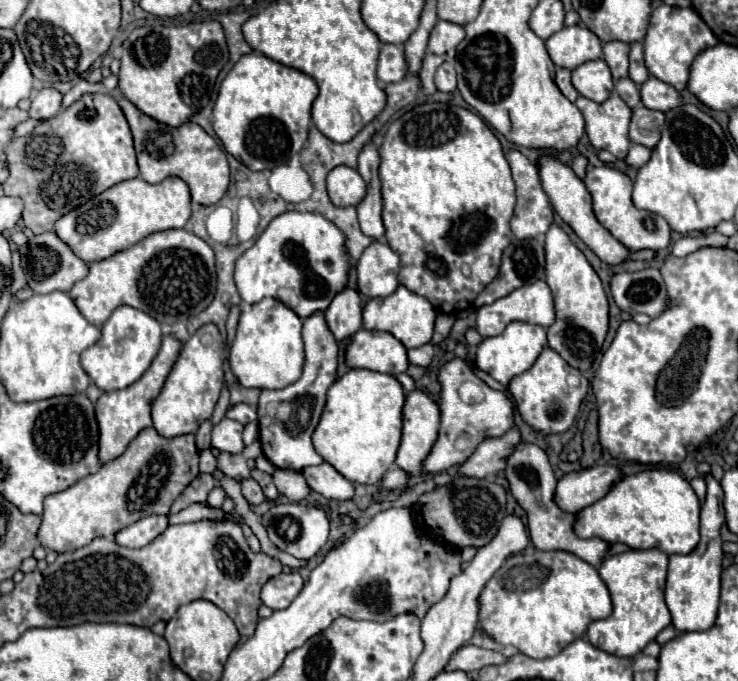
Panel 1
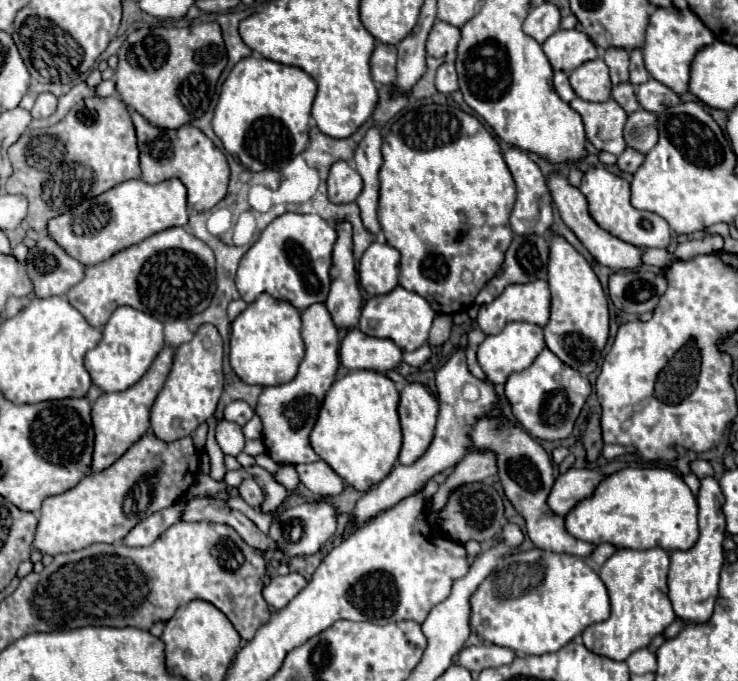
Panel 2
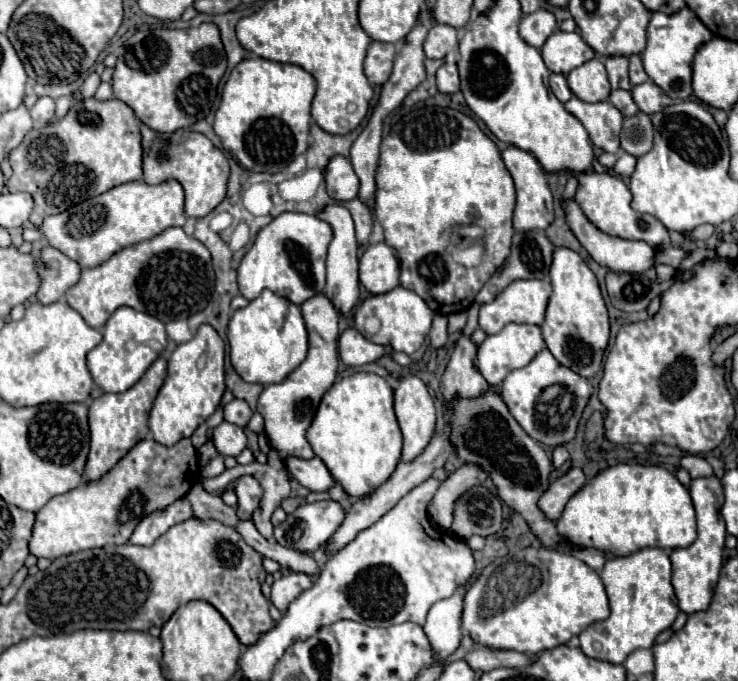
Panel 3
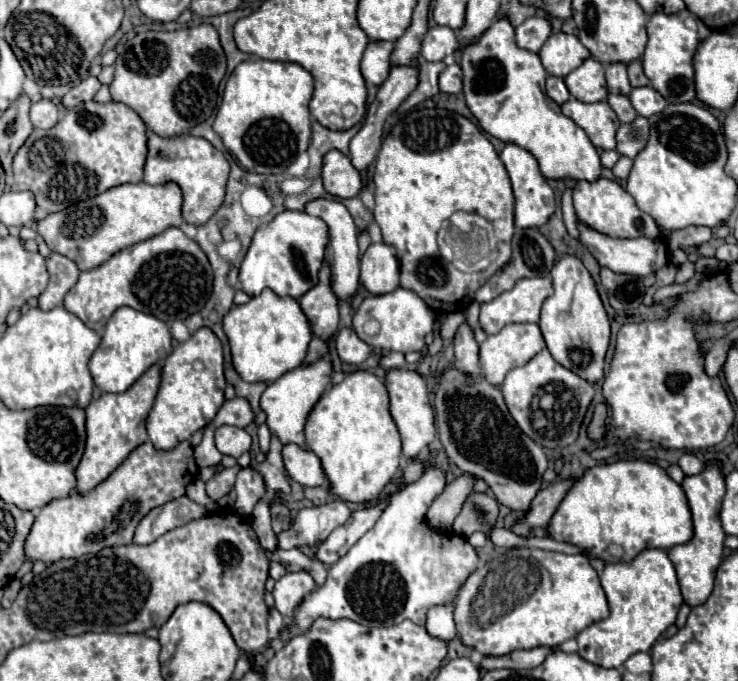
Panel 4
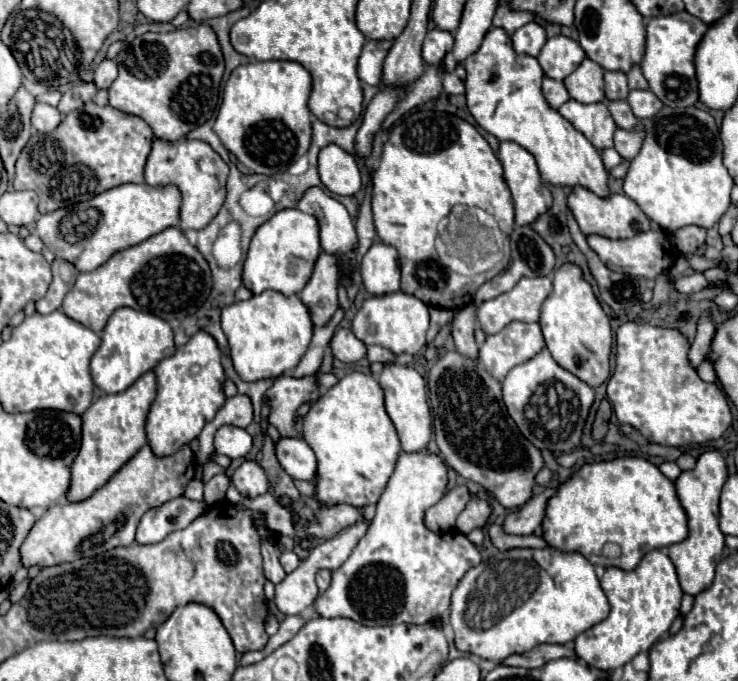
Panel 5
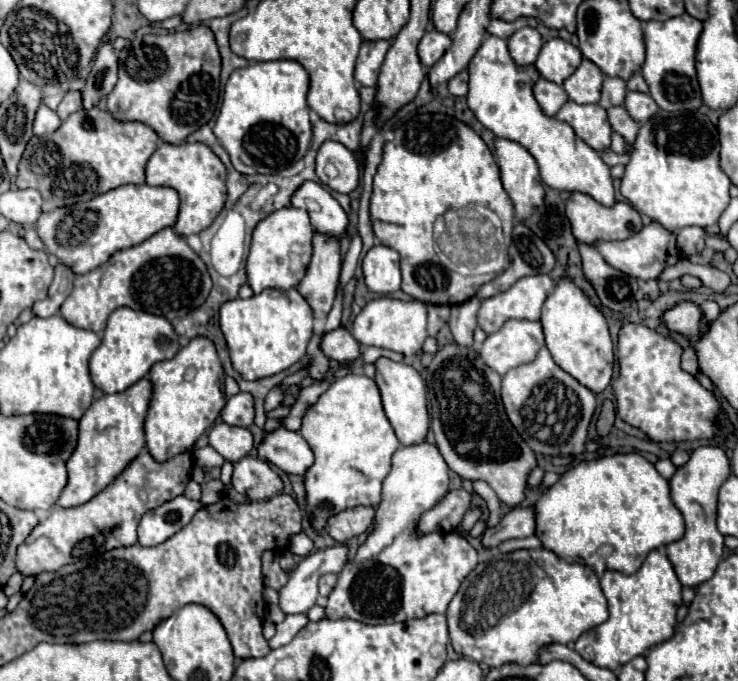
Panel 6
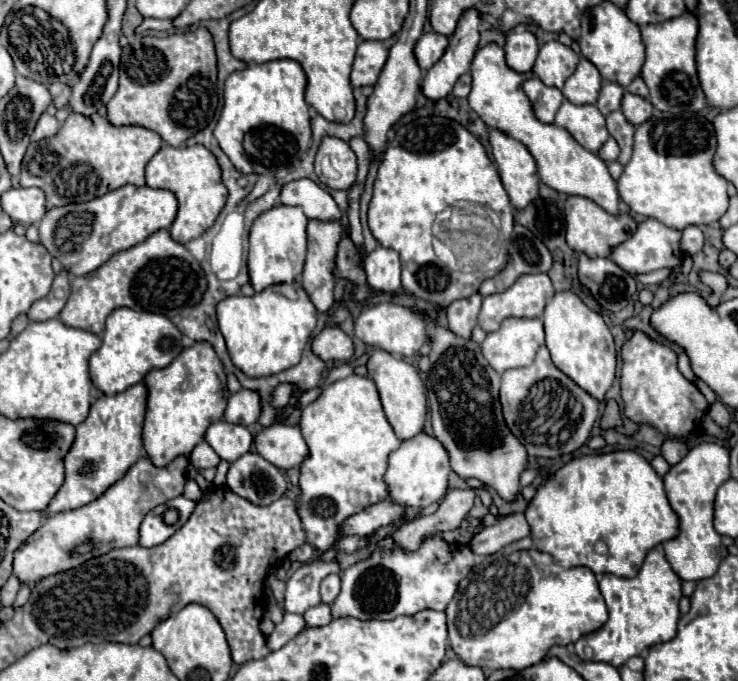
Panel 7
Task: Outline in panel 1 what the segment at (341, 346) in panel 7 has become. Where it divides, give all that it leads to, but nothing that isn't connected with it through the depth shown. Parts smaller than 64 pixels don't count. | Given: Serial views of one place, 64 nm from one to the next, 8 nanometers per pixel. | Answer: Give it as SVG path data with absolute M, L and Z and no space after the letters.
M358 330L346 346L346 364L350 368L368 368L376 372L400 374L410 366L406 346L390 332Z

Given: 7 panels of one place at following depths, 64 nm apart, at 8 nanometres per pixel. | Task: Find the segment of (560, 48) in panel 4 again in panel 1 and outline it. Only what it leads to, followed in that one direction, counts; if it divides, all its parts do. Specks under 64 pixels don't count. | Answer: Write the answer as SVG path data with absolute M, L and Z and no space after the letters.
M564 26L546 40L552 62L560 68L574 70L576 66L602 58L602 40L586 26Z

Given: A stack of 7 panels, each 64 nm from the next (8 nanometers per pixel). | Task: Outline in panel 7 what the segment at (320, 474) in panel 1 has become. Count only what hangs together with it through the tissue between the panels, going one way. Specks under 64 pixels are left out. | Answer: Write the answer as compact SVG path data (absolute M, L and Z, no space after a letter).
M272 424L264 428L260 434L256 434L254 446L262 458L272 462L280 470L300 466L310 456L300 430L286 424Z

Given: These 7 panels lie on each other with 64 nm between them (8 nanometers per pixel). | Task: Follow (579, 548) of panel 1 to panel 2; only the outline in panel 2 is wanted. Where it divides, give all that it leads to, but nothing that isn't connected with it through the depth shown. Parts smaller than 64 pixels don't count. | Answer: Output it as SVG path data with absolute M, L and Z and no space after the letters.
M480 418L476 428L472 430L472 450L492 450L498 454L498 476L504 486L504 494L524 516L528 536L536 548L548 552L566 552L584 560L590 558L596 546L570 536L566 532L564 518L554 514L546 504L546 498L554 486L554 468L550 456L538 442L534 442L508 418Z

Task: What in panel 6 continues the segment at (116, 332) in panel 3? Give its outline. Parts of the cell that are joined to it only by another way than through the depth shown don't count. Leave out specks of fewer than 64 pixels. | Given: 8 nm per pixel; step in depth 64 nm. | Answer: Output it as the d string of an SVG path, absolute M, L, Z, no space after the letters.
M116 308L108 318L102 344L94 350L90 358L92 382L106 394L122 392L140 378L144 378L150 372L152 364L160 360L170 360L178 350L178 334L166 318L138 312L132 308Z

